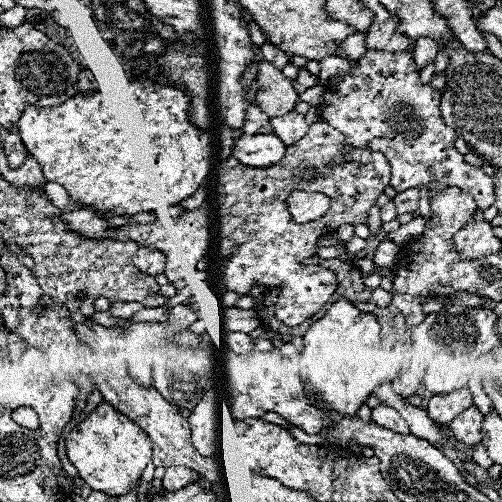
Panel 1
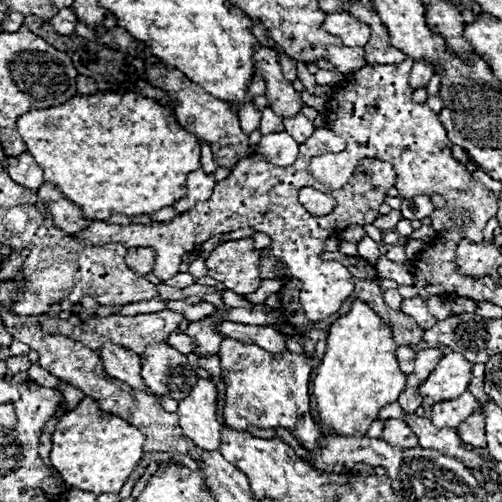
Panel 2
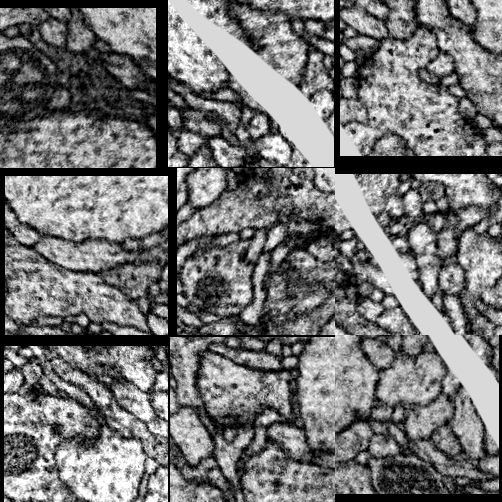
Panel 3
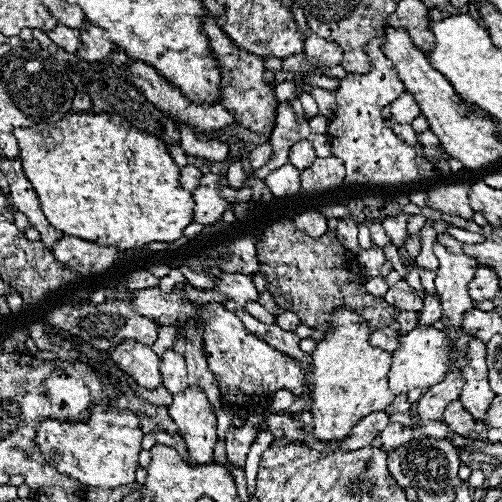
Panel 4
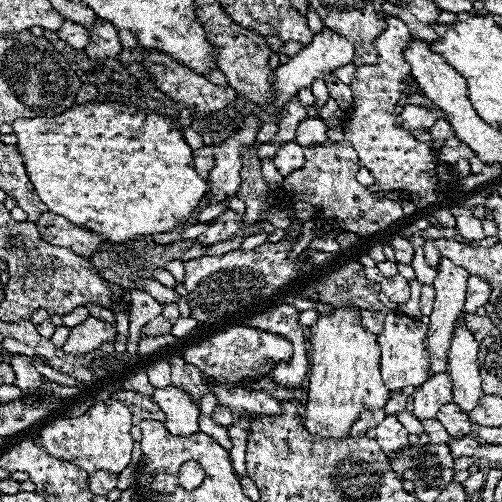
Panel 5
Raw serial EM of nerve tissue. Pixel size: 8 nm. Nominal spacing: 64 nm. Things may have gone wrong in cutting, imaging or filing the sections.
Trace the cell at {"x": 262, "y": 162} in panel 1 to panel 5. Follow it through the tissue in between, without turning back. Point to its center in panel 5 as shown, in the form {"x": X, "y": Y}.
{"x": 292, "y": 156}

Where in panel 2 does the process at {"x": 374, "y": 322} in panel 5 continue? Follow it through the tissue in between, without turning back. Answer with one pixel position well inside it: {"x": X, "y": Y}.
{"x": 406, "y": 357}

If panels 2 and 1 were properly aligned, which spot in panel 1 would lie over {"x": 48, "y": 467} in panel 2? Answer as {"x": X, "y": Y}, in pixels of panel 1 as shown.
{"x": 68, "y": 464}

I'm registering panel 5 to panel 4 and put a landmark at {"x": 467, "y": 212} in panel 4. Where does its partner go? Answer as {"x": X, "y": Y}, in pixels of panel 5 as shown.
{"x": 477, "y": 222}

